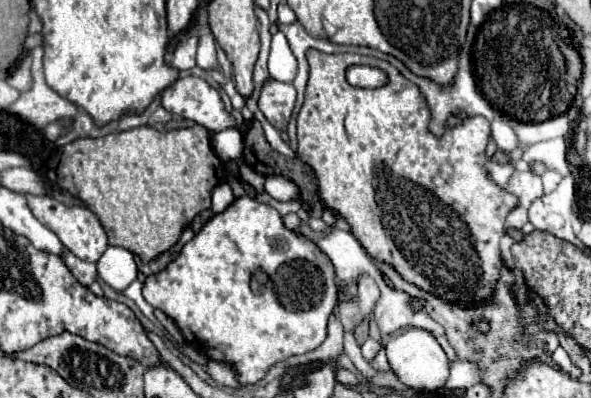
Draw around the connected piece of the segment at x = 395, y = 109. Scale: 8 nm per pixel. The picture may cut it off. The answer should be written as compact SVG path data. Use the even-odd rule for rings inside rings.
M310 50L306 52L308 64L310 64L310 78L308 78L308 86L306 86L306 100L300 108L298 114L298 154L300 158L310 164L316 172L316 180L320 184L320 196L324 200L324 204L334 210L336 214L340 214L342 218L346 218L346 222L352 228L352 234L358 238L358 242L366 248L366 252L378 260L378 262L388 262L392 264L402 278L406 278L408 282L414 282L416 286L420 286L422 290L428 290L444 300L456 300L460 304L468 304L468 306L476 306L476 302L480 298L490 298L492 296L492 286L500 276L500 268L502 268L502 256L500 256L500 236L504 234L504 220L508 216L508 212L516 206L516 196L504 192L498 184L490 182L484 170L484 162L486 162L486 144L490 140L490 122L482 116L470 116L468 120L464 120L460 126L456 128L446 128L442 138L436 138L428 132L428 118L430 112L426 108L426 102L422 98L422 94L418 92L418 88L408 82L406 78L402 78L398 74L396 68L392 68L388 62L384 60L376 60L370 56L360 56L360 54L322 54L318 50ZM350 66L374 66L378 70L382 70L388 80L384 86L378 88L358 88L348 84L346 80L346 70ZM442 168L450 168L450 176L446 178L444 184L436 182L436 176L442 174Z

